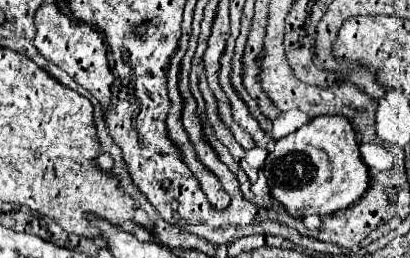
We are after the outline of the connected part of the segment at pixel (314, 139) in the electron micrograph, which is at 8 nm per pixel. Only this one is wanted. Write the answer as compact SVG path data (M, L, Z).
M321 115L301 129L277 139L265 167L271 195L293 217L331 215L359 201L369 187L369 171L361 161L353 125L341 115Z

